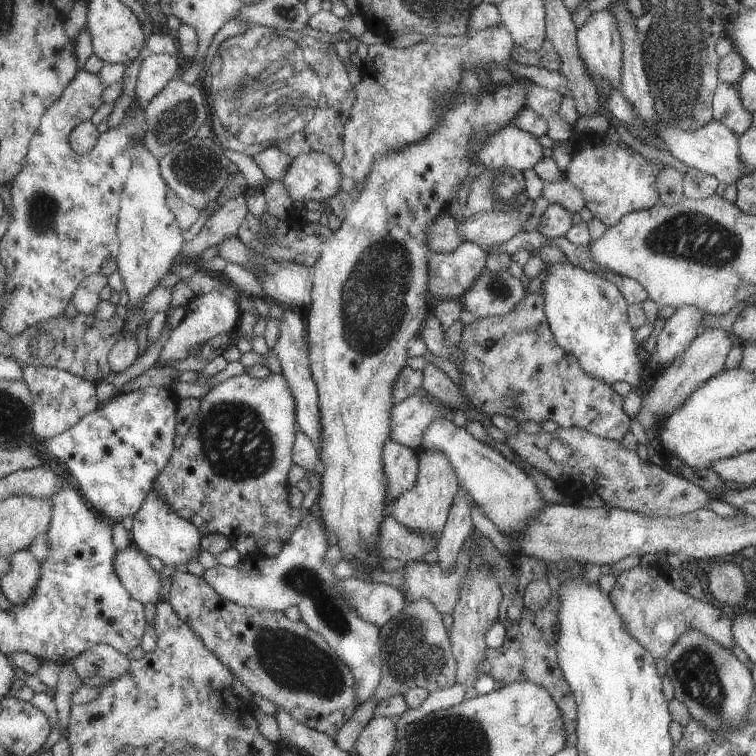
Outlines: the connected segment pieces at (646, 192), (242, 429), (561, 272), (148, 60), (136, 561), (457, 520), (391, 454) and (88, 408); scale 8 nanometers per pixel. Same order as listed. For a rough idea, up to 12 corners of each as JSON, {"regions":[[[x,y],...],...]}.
{"regions":[[[569,139],[564,180],[606,228],[649,208],[660,170],[619,139]],[[281,372],[201,396],[152,490],[201,535],[289,541]],[[568,261],[544,265],[548,326],[585,374],[641,384],[629,306]],[[147,54],[134,96],[148,103],[183,66],[180,57]],[[128,543],[114,556],[122,585],[139,602],[156,604],[161,578]],[[458,486],[440,533],[437,564],[454,568],[471,532],[473,498]],[[387,440],[382,464],[391,502],[418,478],[417,451]],[[21,364],[34,436],[48,438],[97,408],[95,383]]]}

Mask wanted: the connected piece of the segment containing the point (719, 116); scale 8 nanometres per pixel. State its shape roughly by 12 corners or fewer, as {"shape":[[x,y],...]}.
{"shape":[[719,81],[713,120],[736,135],[751,126],[736,85]]}

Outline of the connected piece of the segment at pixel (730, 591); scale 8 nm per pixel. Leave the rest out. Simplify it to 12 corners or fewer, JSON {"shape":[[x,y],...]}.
{"shape":[[733,562],[713,563],[707,592],[721,604],[744,610],[749,594]]}

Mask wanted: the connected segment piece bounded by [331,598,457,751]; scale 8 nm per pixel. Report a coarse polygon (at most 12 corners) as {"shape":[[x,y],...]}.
{"shape":[[429,599],[379,630],[381,680],[331,736],[354,746],[377,702],[455,683],[457,660]]}

